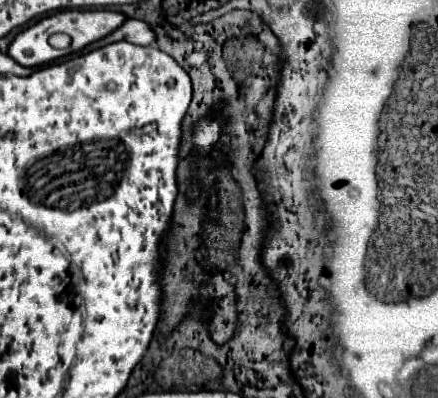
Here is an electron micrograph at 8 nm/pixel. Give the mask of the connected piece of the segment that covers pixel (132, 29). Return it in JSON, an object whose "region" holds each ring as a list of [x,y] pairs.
{"region":[[[127,19],[119,29],[115,29],[111,35],[103,37],[101,41],[97,43],[91,43],[89,47],[83,49],[83,53],[87,51],[93,51],[97,47],[103,47],[103,45],[109,45],[109,43],[115,43],[115,41],[129,41],[129,43],[135,43],[135,45],[155,45],[157,41],[157,35],[153,31],[153,27],[145,21],[139,21],[139,19]]]}

